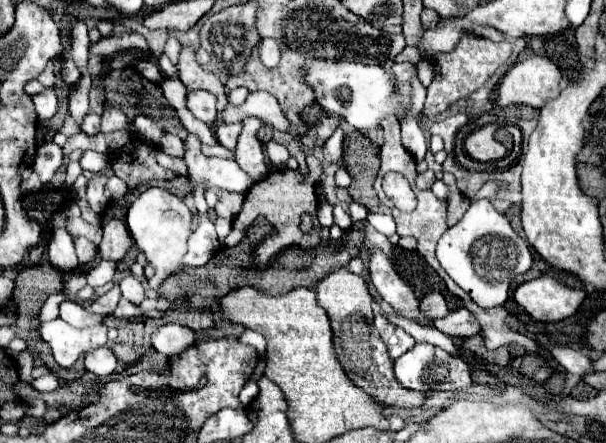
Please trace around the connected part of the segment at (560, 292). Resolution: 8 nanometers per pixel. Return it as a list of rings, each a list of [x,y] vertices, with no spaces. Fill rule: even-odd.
[[[543,275],[515,289],[515,301],[537,321],[557,323],[577,313],[585,299],[583,289],[571,289],[557,277]]]

